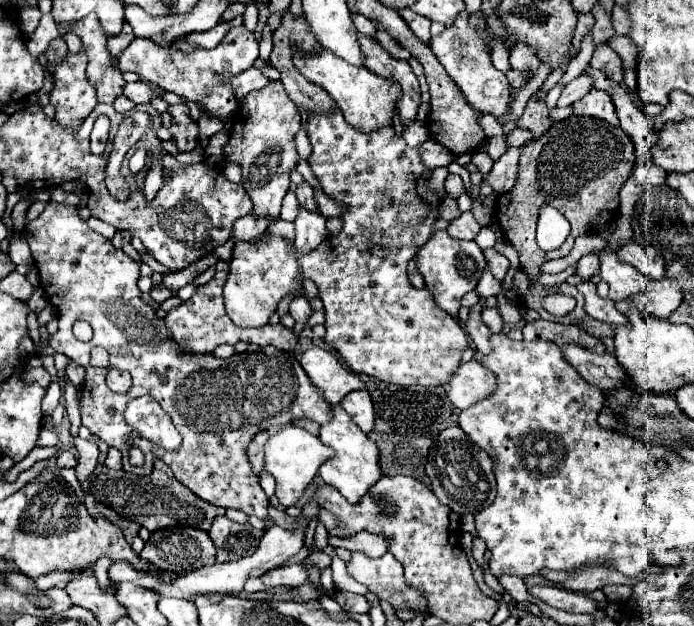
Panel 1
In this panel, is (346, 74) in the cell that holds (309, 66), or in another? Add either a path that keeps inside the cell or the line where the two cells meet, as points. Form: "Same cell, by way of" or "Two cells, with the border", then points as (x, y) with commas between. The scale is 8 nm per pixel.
Same cell, by way of (327, 67)

